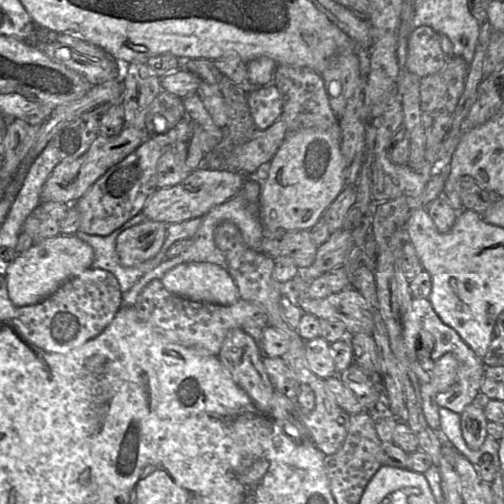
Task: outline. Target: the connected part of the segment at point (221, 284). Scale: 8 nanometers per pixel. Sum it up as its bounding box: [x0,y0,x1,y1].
[161,263,240,306]

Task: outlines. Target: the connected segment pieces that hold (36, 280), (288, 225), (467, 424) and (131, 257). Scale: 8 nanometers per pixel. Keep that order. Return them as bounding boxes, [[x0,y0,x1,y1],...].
[[5,235,94,307],[259,128,346,230],[460,392,490,450],[116,220,167,267]]

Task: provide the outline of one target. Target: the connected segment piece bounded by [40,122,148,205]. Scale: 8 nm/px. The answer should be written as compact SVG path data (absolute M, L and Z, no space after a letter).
M126 122L122 131L116 136L104 137L98 134L83 155L72 160L62 160L54 167L43 185L41 202L57 201L70 205L82 197L109 168L121 162L138 148L147 137L146 131L126 125Z

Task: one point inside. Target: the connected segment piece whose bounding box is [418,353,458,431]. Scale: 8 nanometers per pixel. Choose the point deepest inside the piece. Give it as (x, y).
(442, 372)

